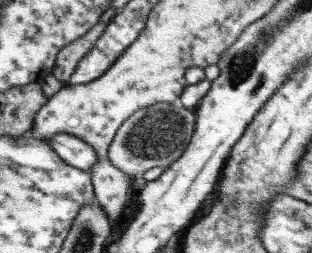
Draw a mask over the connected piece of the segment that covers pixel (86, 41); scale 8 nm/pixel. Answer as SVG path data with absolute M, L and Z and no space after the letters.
M111 20L96 23L82 37L75 39L66 47L60 49L52 73L58 81L61 81L63 85L69 83L70 77L76 70L78 63L99 40L109 23L111 23Z

